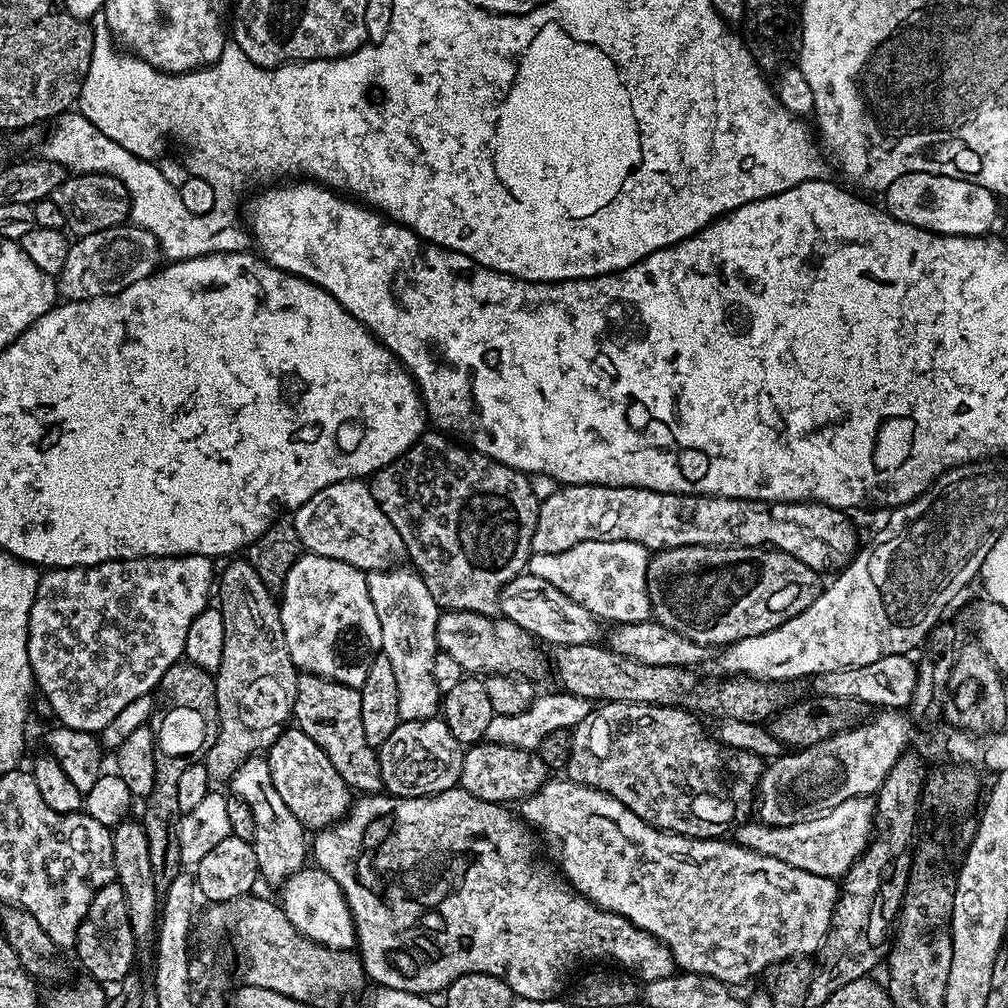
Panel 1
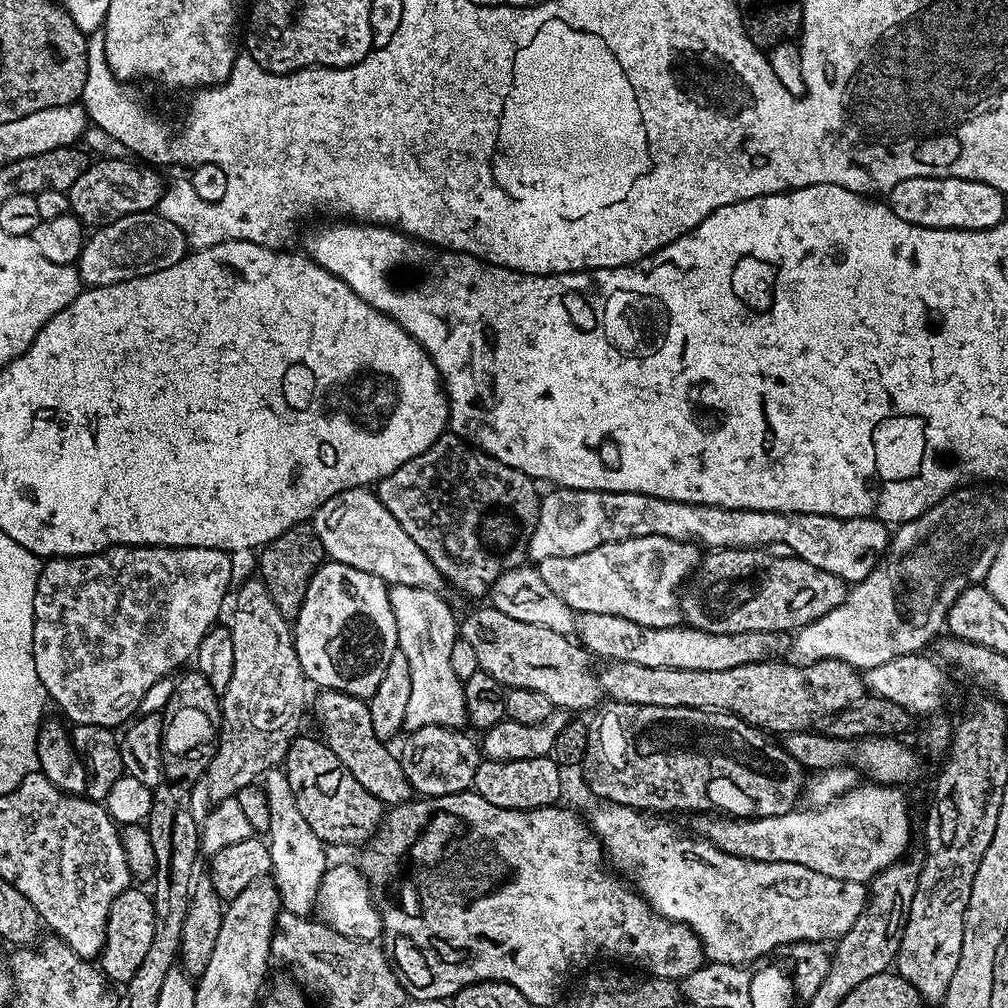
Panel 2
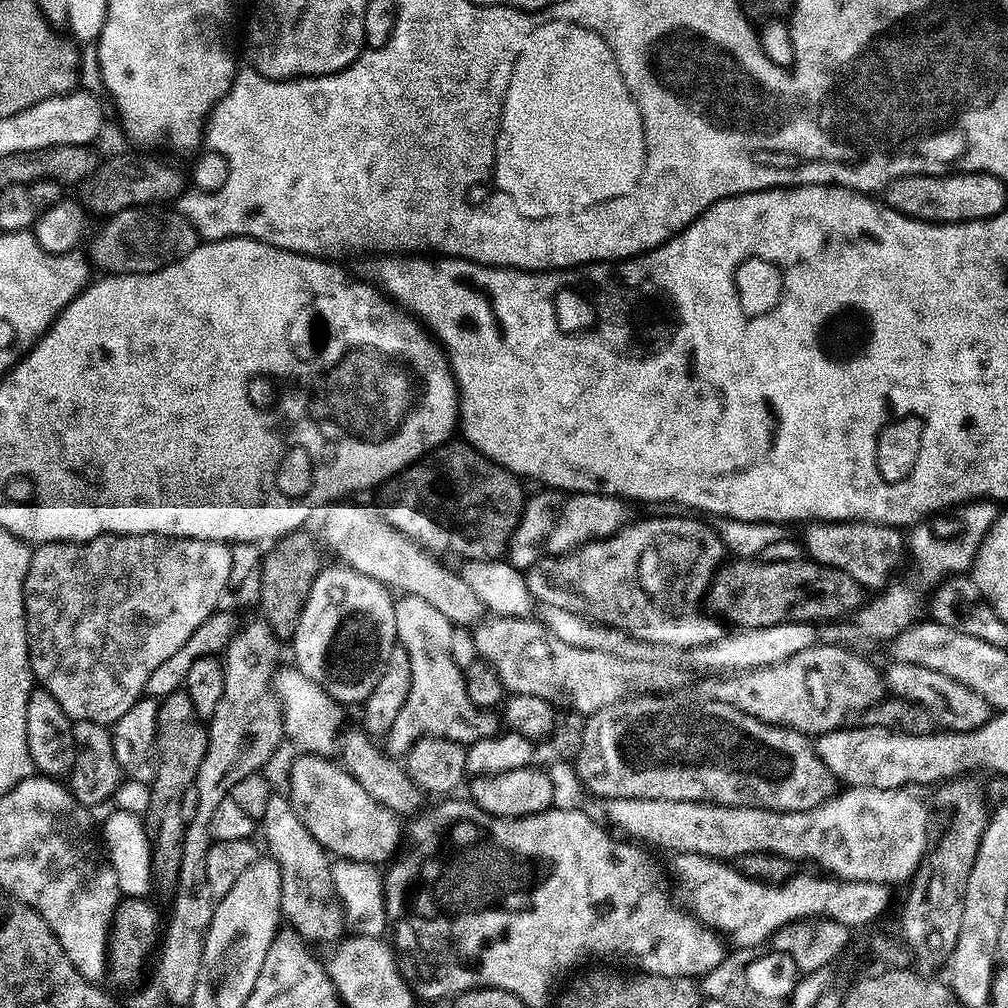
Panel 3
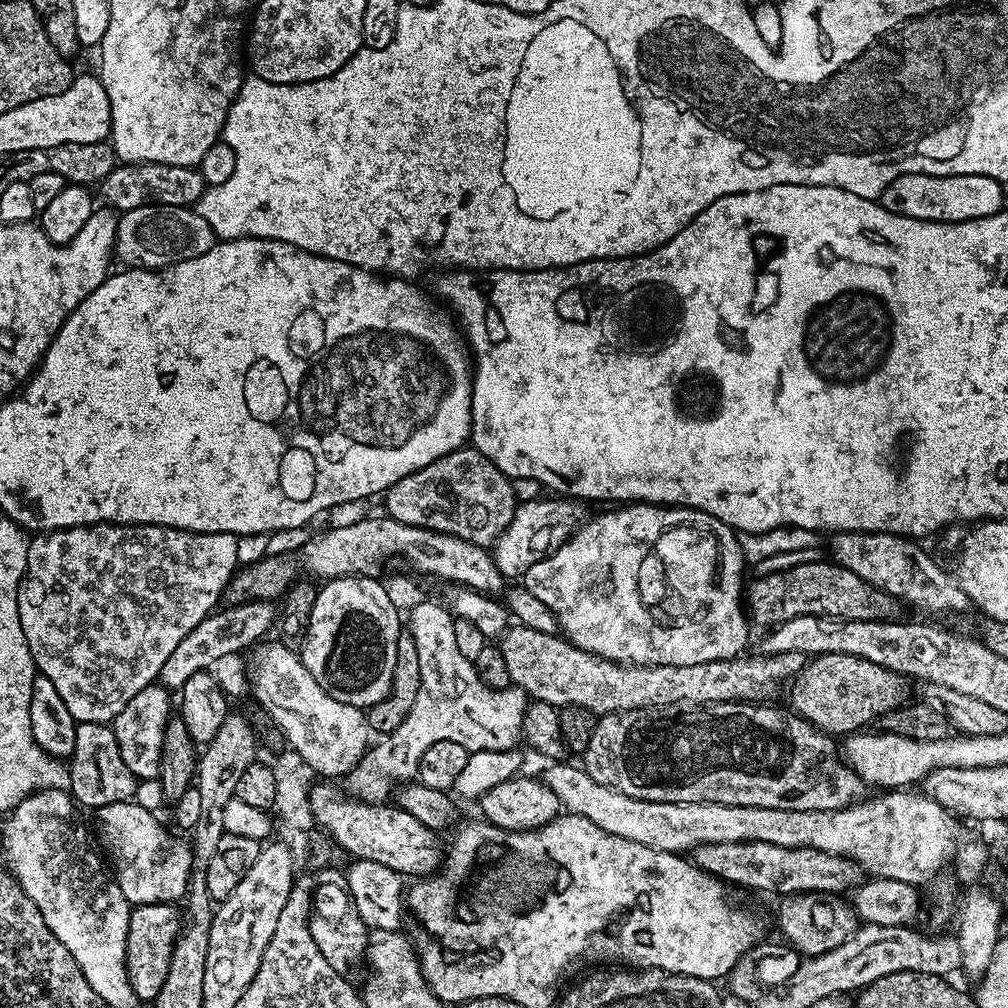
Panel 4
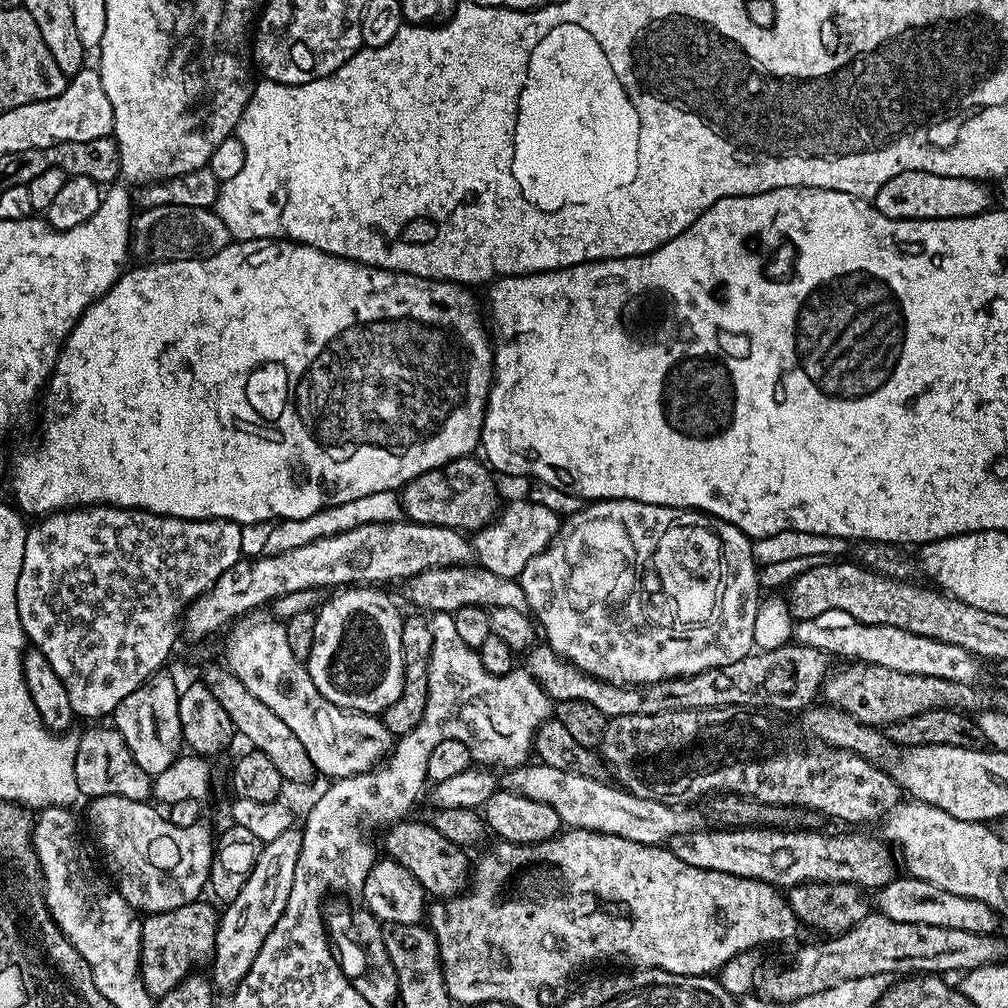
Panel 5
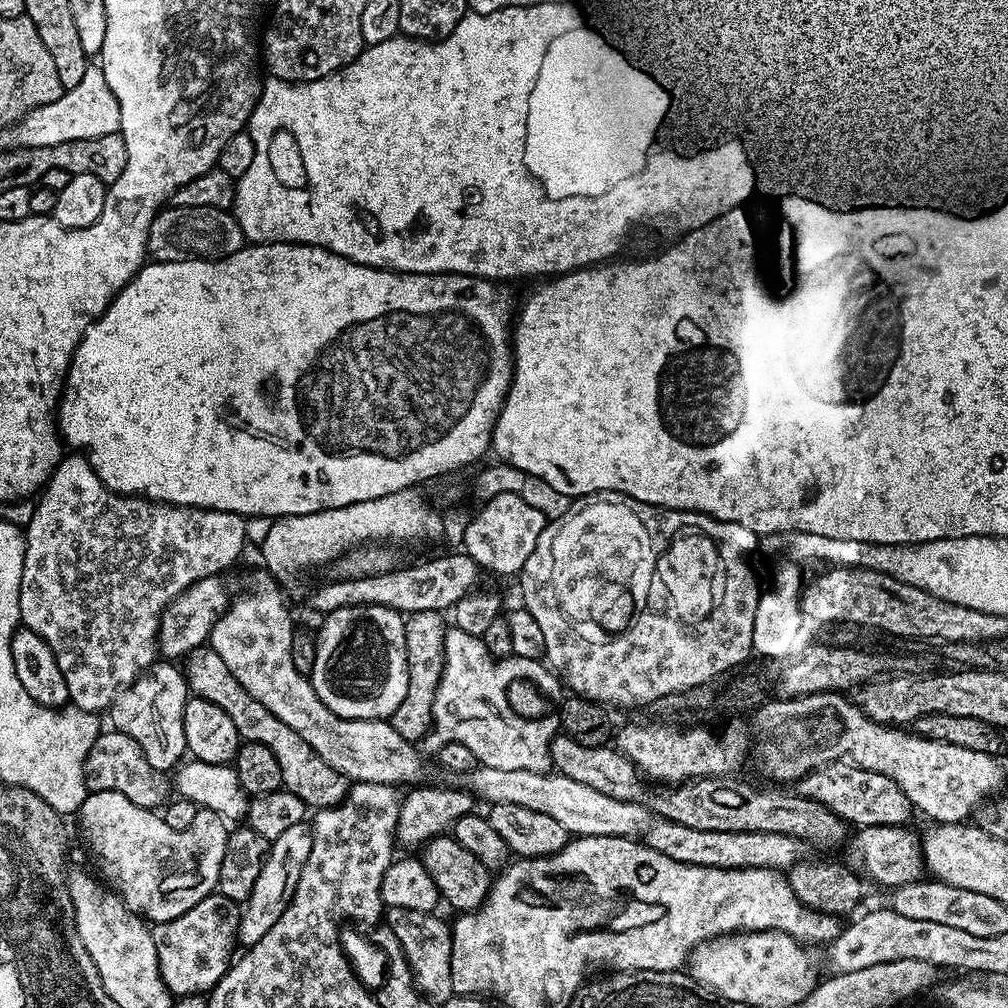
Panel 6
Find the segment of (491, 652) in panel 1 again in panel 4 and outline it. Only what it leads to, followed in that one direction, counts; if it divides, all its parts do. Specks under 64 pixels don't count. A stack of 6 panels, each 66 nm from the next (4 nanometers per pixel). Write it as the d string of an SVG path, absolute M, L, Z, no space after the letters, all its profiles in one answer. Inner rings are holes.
M521 624L511 625L498 642L500 653L506 663L507 673L512 684L523 689L525 695L537 703L548 704L555 708L566 705L578 705L594 714L606 712L625 712L630 709L664 708L674 704L720 704L720 703L757 703L765 701L785 682L789 683L801 672L807 663L807 657L797 651L785 654L758 653L754 656L744 654L730 659L699 663L695 666L662 666L616 664L612 660L602 659L591 652L574 647L565 637L554 634L543 634Z

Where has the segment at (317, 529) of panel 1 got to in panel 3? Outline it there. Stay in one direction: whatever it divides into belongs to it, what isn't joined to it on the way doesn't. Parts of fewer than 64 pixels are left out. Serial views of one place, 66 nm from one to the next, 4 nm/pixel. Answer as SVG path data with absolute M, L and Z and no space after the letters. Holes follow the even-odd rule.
M350 501L325 505L322 514L322 536L331 550L347 567L366 574L385 587L429 602L446 615L455 627L474 627L485 619L486 609L474 590L467 586L457 571L453 572L422 549L408 536L390 526L377 509Z

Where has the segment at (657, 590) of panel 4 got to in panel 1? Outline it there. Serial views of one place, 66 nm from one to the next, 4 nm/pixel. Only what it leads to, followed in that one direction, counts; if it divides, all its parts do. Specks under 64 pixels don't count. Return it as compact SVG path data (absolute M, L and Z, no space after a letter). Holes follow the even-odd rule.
M591 540L558 554L535 554L529 559L527 571L546 578L550 586L558 586L562 594L586 606L601 621L612 620L613 625L638 624L653 615L648 601L648 560L650 564L649 549L638 542Z

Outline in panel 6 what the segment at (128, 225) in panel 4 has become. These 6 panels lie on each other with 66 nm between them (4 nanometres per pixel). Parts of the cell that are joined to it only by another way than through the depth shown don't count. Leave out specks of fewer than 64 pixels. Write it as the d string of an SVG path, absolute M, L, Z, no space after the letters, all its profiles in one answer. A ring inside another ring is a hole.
M190 206L161 207L148 231L148 256L153 261L220 260L245 247L244 232L231 211L222 208Z

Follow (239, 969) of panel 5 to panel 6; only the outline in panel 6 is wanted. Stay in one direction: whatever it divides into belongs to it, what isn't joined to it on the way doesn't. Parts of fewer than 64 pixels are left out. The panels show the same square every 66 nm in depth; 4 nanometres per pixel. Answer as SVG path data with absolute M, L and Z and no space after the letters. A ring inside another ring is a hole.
M300 823L291 826L290 830L285 830L278 838L271 841L268 849L268 857L264 859L262 870L258 874L258 882L254 884L254 890L250 898L243 901L242 911L240 913L240 930L238 940L241 945L251 946L266 934L282 918L282 914L291 904L298 878L302 878L306 858L310 858L312 849L312 829L307 823Z

